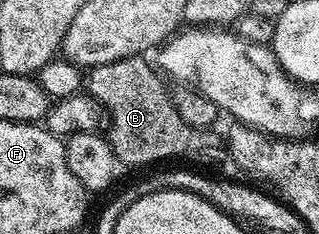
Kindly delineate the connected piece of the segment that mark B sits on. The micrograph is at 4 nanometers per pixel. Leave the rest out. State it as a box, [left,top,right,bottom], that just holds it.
[87,55,224,166]

